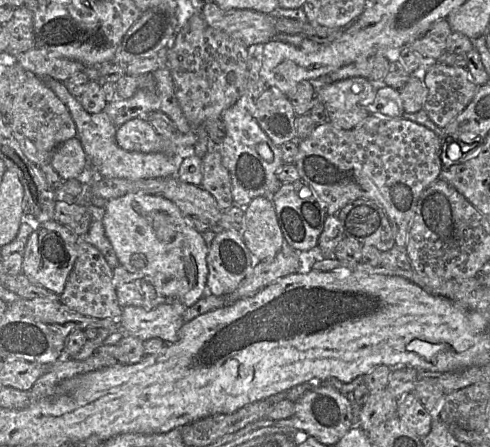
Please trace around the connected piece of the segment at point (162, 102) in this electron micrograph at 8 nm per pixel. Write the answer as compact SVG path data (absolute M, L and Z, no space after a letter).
M161 68L152 73L152 87L140 88L128 99L113 100L106 104L105 112L111 122L120 126L131 119L142 119L154 111L162 111L171 121L177 132L186 134L192 130L185 118L175 93L175 85L168 68Z

